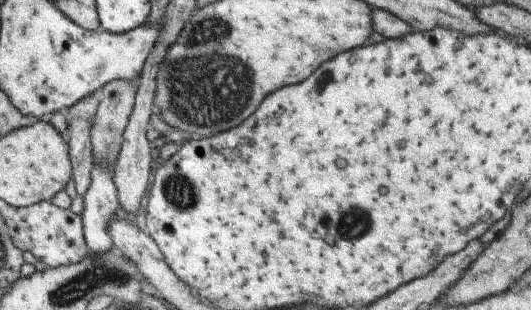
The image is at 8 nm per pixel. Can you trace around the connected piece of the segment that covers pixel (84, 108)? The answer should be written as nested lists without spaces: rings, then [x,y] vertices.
[[[100,93],[87,96],[69,107],[69,156],[73,166],[72,179],[77,194],[84,197],[91,186],[94,158],[90,139],[92,123],[96,117]]]

